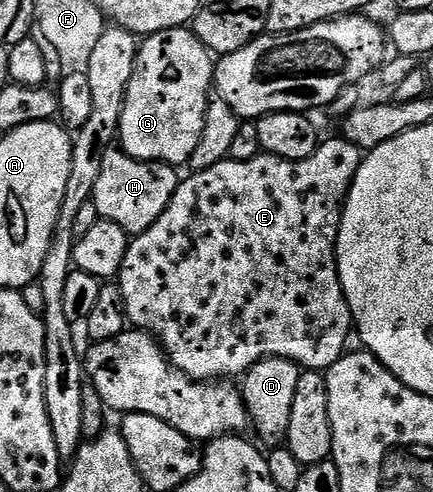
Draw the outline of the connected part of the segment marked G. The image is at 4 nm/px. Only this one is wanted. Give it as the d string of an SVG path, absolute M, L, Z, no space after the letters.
M190 28L166 29L144 36L121 111L117 141L123 152L139 161L163 161L176 167L186 166L197 143L201 143L207 98L213 92L215 66L211 50L201 43L201 39Z

